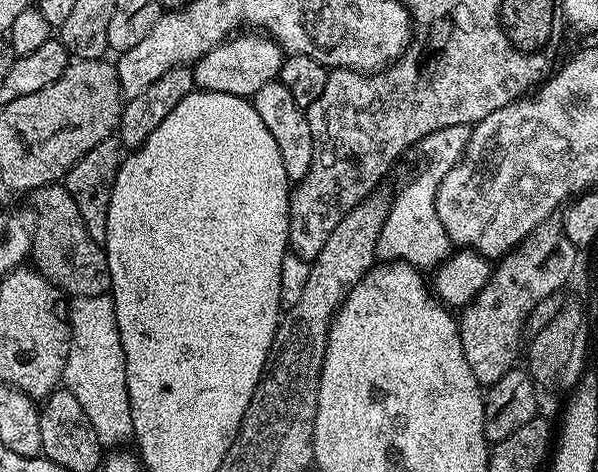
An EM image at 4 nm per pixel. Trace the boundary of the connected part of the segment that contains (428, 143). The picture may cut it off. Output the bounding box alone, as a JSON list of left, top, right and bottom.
[375,125,471,269]

